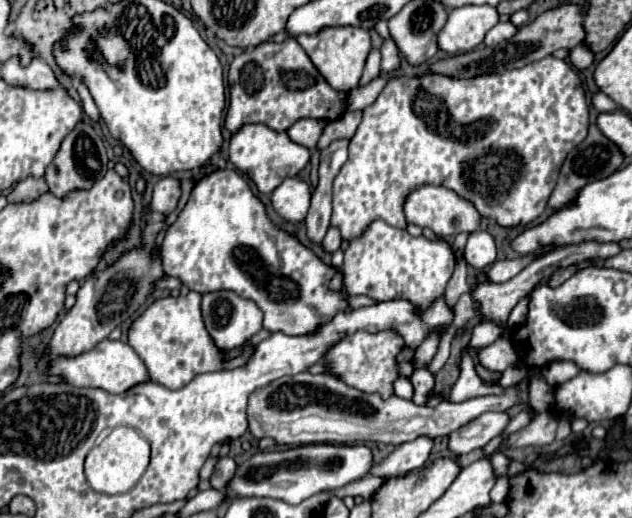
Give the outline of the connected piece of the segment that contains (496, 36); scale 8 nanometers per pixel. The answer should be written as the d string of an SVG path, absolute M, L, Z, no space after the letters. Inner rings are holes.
M499 22L499 24L495 24L495 26L487 32L483 44L485 44L485 46L497 46L499 42L509 40L515 32L517 32L517 28L515 28L511 22Z

